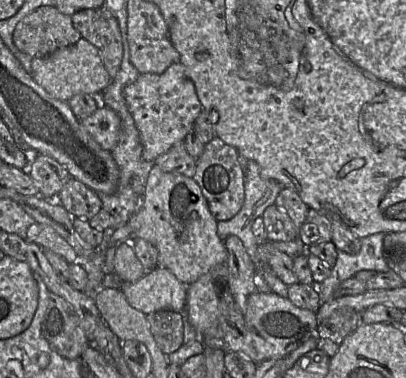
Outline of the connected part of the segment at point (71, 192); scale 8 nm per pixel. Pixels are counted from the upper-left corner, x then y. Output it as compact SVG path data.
M70 178L64 184L57 201L71 216L87 220L92 219L102 209L98 193L75 178Z

